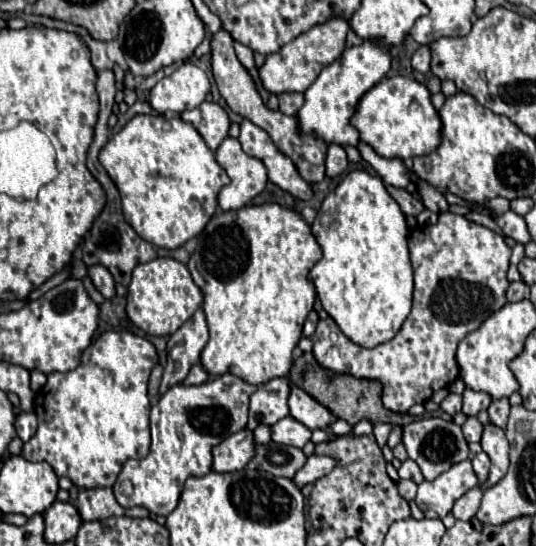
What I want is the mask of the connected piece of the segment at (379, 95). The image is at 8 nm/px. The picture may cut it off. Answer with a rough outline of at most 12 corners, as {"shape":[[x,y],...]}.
{"shape":[[385,77],[351,119],[381,157],[439,145],[427,87]]}

